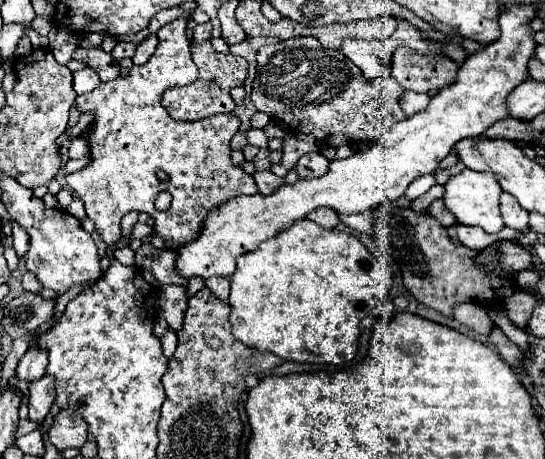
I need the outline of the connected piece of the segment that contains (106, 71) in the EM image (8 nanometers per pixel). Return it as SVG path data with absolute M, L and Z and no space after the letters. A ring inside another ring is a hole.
M78 47L72 53L72 59L88 63L88 67L92 67L98 73L102 83L104 81L112 81L112 79L116 79L120 75L120 63L112 55L102 51L100 47L96 47L96 49L82 49L82 47Z

